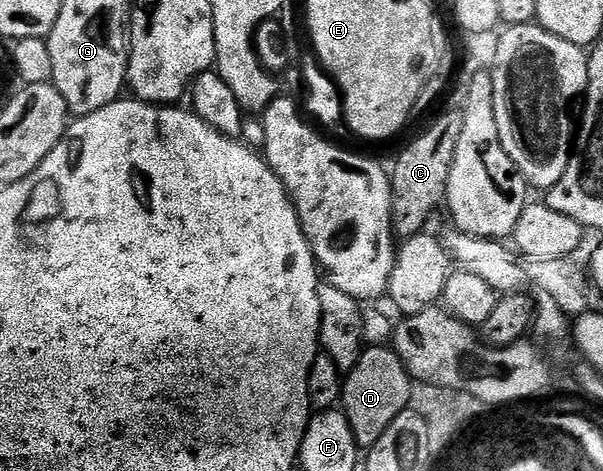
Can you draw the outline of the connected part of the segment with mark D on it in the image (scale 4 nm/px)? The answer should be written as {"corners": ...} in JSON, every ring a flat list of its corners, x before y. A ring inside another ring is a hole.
{"corners":[[368,346,362,353,358,364,347,371,344,378,342,413,348,417,350,428,360,448,371,448,394,424,403,410,409,409,412,401,414,379,404,366,404,361,396,355,395,349,388,346]]}

